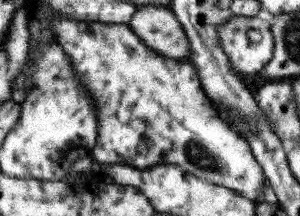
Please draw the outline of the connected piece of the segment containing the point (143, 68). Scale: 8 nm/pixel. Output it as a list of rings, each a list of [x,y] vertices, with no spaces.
[[[45,16],[55,30],[56,43],[73,65],[74,76],[81,81],[94,105],[97,137],[91,144],[92,160],[98,164],[121,164],[136,168],[167,162],[212,185],[231,189],[247,200],[261,198],[261,186],[265,179],[263,170],[255,161],[248,143],[216,114],[202,90],[194,67],[152,51],[142,44],[127,24]]]

